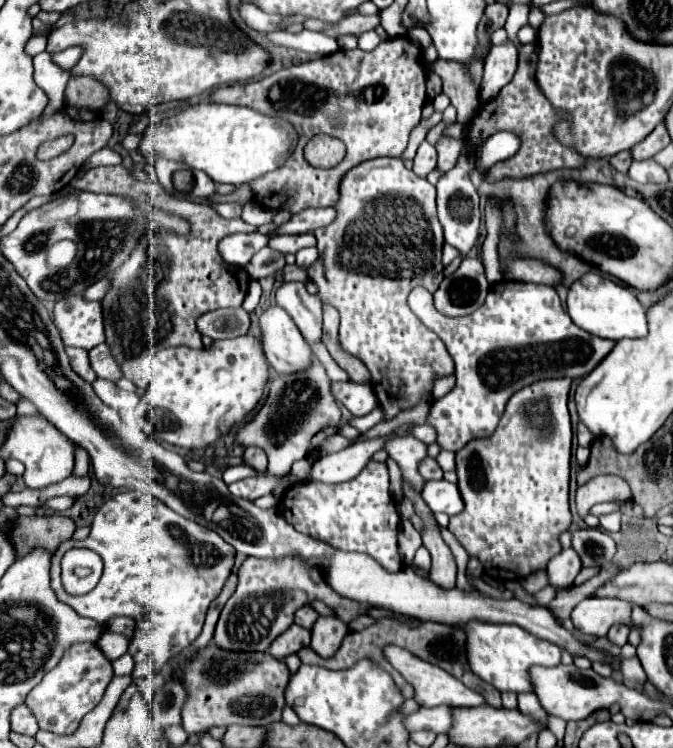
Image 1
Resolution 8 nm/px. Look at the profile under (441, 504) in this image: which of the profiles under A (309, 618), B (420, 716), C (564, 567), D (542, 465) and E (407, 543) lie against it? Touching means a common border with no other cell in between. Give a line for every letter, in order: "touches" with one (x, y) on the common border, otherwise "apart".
A: apart
B: apart
C: apart
D: touches (462, 501)
E: apart

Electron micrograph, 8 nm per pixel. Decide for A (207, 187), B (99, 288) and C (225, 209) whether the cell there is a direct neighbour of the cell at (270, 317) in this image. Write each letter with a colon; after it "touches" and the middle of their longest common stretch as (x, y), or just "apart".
A: apart
B: apart
C: apart

